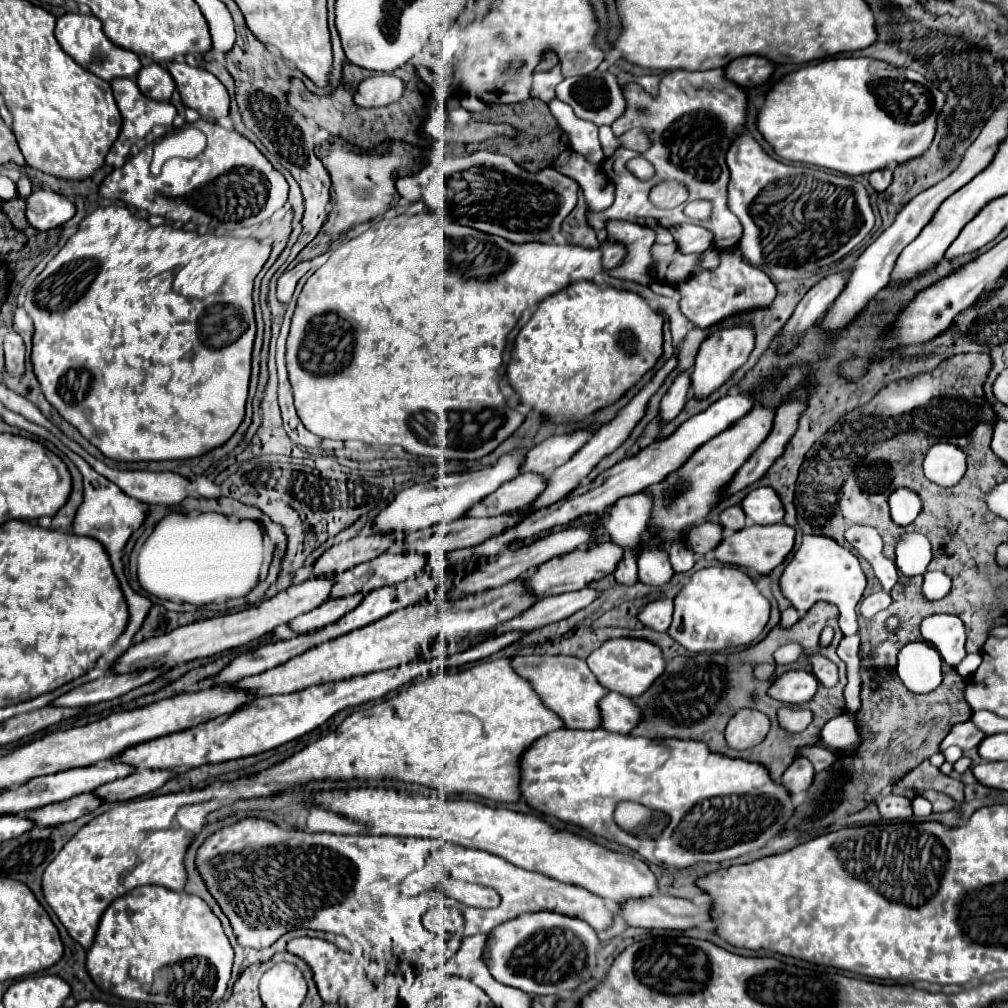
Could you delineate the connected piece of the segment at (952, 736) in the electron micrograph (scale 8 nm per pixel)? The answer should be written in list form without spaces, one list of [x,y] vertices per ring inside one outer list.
[[[963,722],[963,724],[955,724],[949,734],[943,738],[943,742],[939,744],[939,750],[947,750],[949,746],[959,746],[963,750],[971,750],[975,746],[979,746],[979,742],[985,738],[985,734],[981,730],[975,728],[973,722]]]

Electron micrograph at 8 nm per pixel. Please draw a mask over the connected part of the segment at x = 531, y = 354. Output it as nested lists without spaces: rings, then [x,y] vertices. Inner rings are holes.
[[[579,280],[579,282],[573,282],[567,288],[559,290],[557,294],[545,298],[537,306],[531,320],[523,326],[523,330],[515,338],[515,350],[511,352],[511,362],[507,364],[507,378],[509,378],[509,384],[513,386],[513,390],[521,396],[521,402],[529,404],[533,410],[539,410],[541,414],[545,414],[547,418],[551,418],[555,422],[575,422],[575,420],[583,420],[583,418],[591,416],[595,410],[605,408],[607,404],[613,404],[619,396],[623,396],[627,388],[631,388],[647,370],[651,370],[655,366],[661,352],[663,352],[663,316],[659,312],[655,312],[645,302],[643,296],[639,296],[637,292],[631,292],[631,290],[621,290],[621,288],[613,288],[613,286],[601,288],[595,282]]]

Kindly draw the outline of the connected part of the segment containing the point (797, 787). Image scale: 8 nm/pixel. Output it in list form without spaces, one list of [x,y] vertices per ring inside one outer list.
[[[799,756],[791,768],[785,770],[785,774],[781,776],[781,782],[787,784],[787,788],[791,790],[791,794],[797,794],[805,788],[811,786],[814,779],[815,771],[811,762],[803,756]]]

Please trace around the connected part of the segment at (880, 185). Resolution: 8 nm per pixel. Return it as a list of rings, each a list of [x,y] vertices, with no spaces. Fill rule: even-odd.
[[[889,168],[875,170],[875,172],[871,172],[871,174],[869,174],[869,184],[871,184],[877,192],[883,192],[883,190],[891,184],[891,178],[893,178],[893,174],[891,174],[891,170],[889,170]]]

